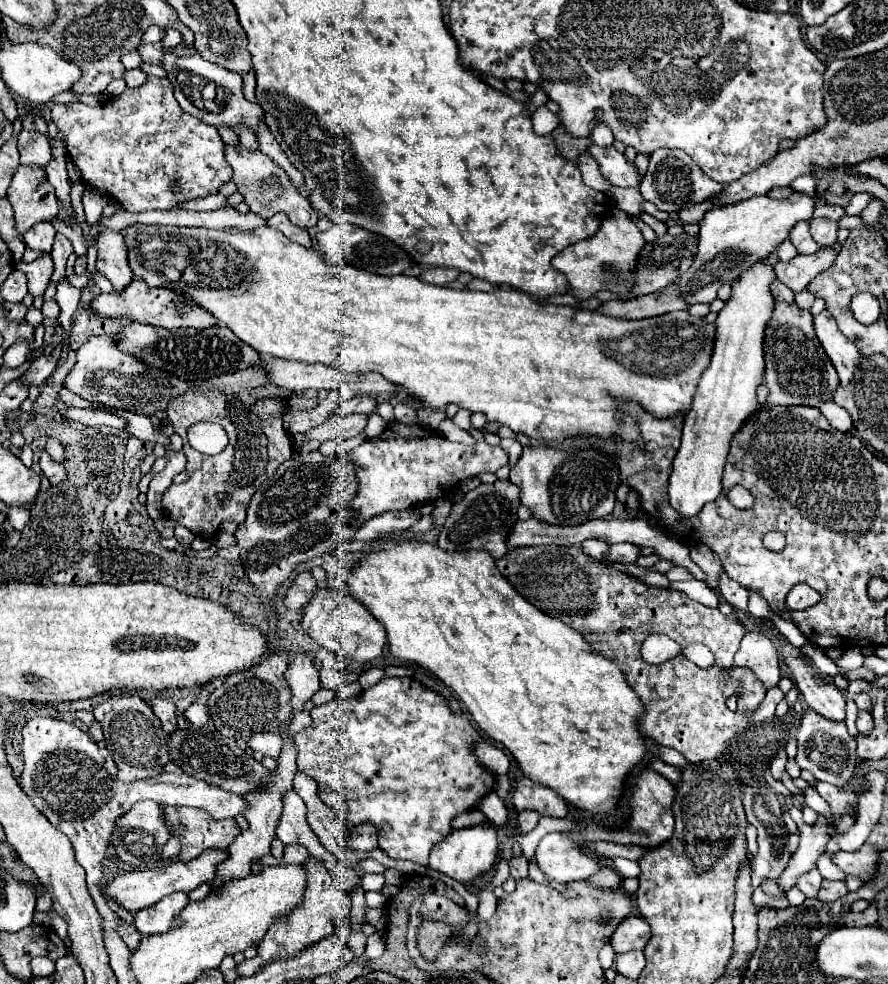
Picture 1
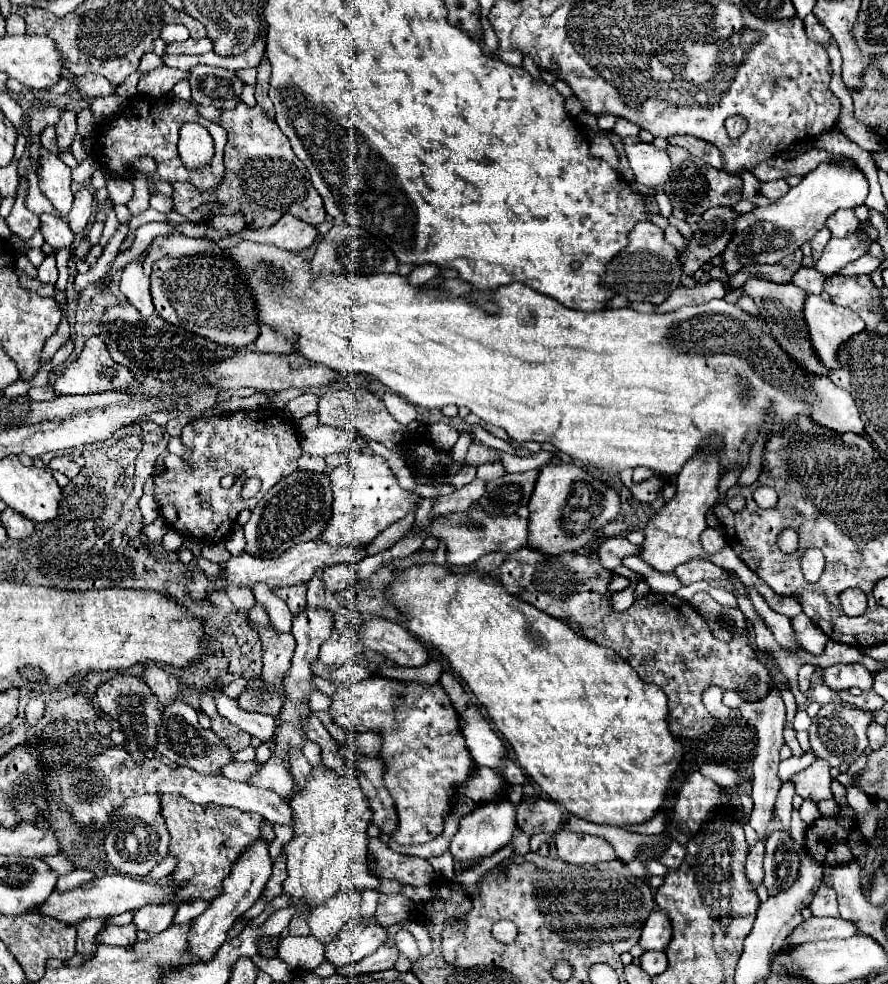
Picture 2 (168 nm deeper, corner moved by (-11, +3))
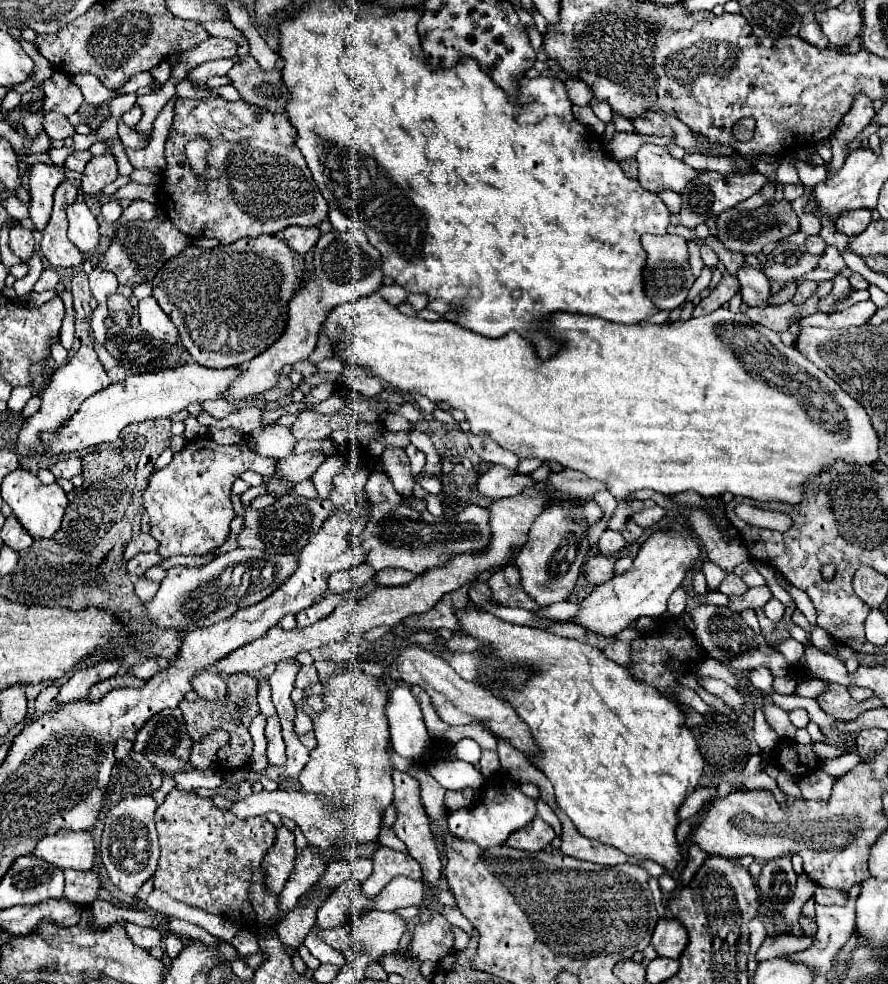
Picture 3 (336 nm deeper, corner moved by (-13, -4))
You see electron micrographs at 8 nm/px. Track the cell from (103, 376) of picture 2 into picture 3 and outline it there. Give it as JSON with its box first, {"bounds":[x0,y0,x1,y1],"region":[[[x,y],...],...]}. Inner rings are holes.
{"bounds":[15,346,111,456],"region":[[[81,346],[77,350],[77,354],[73,356],[73,360],[69,360],[67,364],[59,366],[53,376],[49,378],[45,390],[41,392],[41,408],[37,414],[33,414],[31,418],[27,418],[23,430],[19,432],[17,438],[17,446],[15,452],[19,456],[35,456],[41,450],[41,442],[39,442],[39,432],[43,430],[57,430],[65,420],[69,420],[81,406],[81,402],[85,398],[89,398],[91,394],[107,388],[111,384],[111,378],[107,376],[99,356],[95,354],[95,350],[91,346]]]}

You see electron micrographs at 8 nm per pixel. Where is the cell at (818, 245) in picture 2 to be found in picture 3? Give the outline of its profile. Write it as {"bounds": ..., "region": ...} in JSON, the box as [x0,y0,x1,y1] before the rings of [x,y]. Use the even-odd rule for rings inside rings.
{"bounds":[819,246,845,272],"region":[[[827,246],[825,252],[821,254],[819,258],[819,268],[825,268],[829,272],[839,272],[841,268],[845,268],[845,262],[843,262],[843,256],[839,254],[839,250],[835,246]]]}

